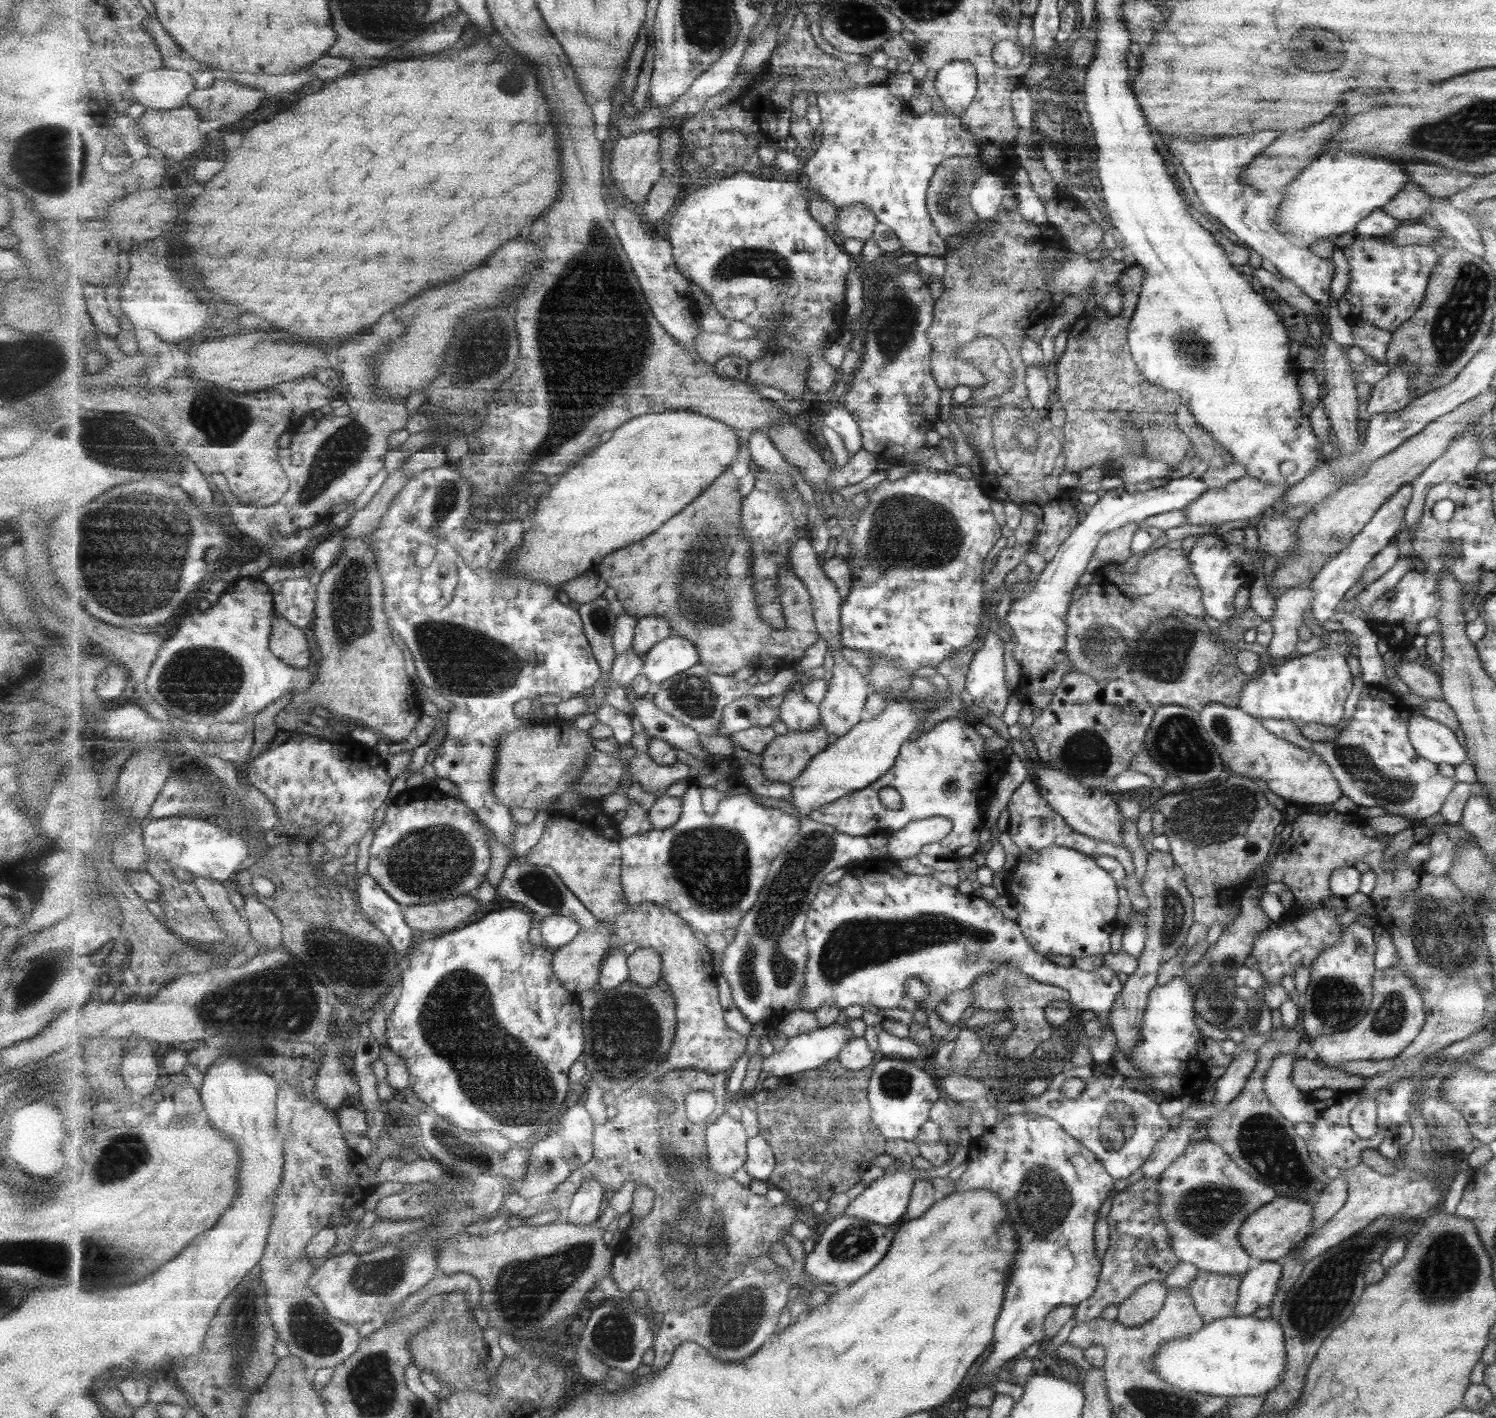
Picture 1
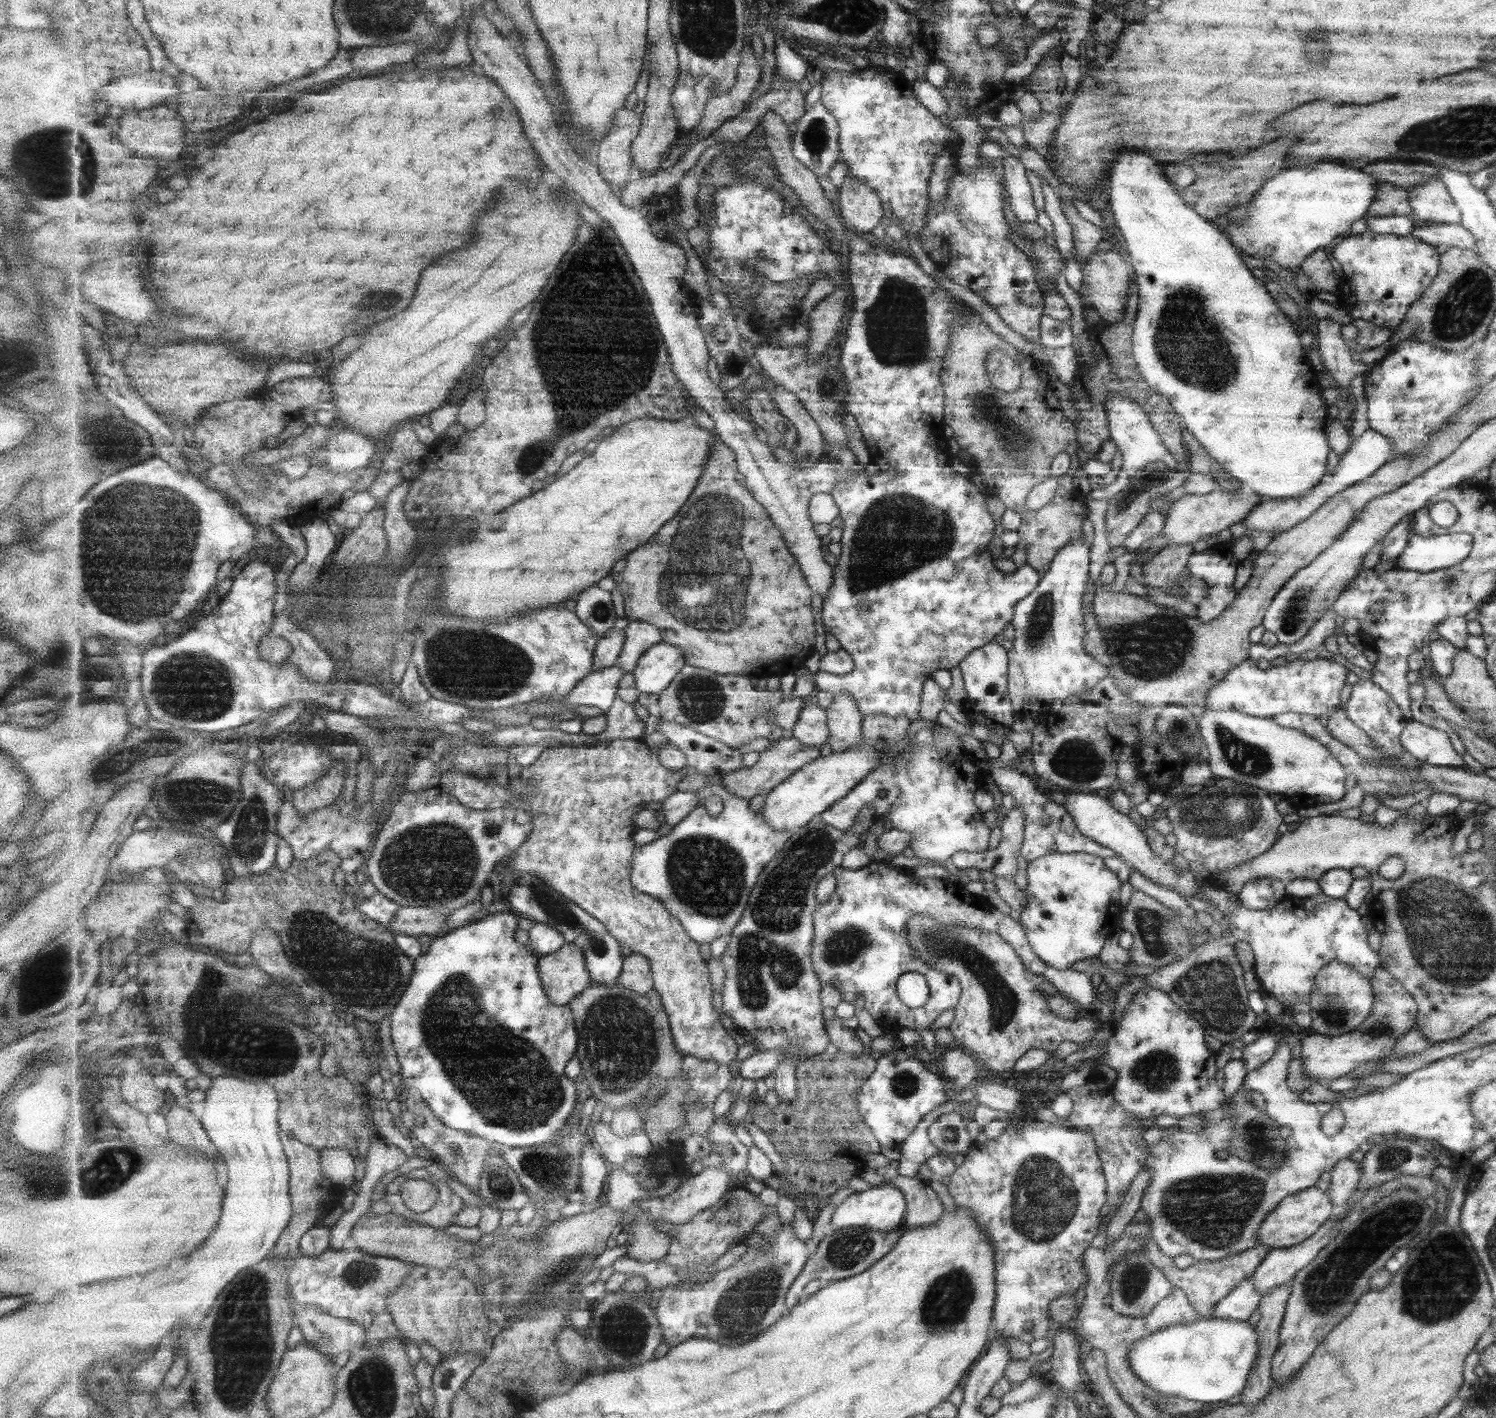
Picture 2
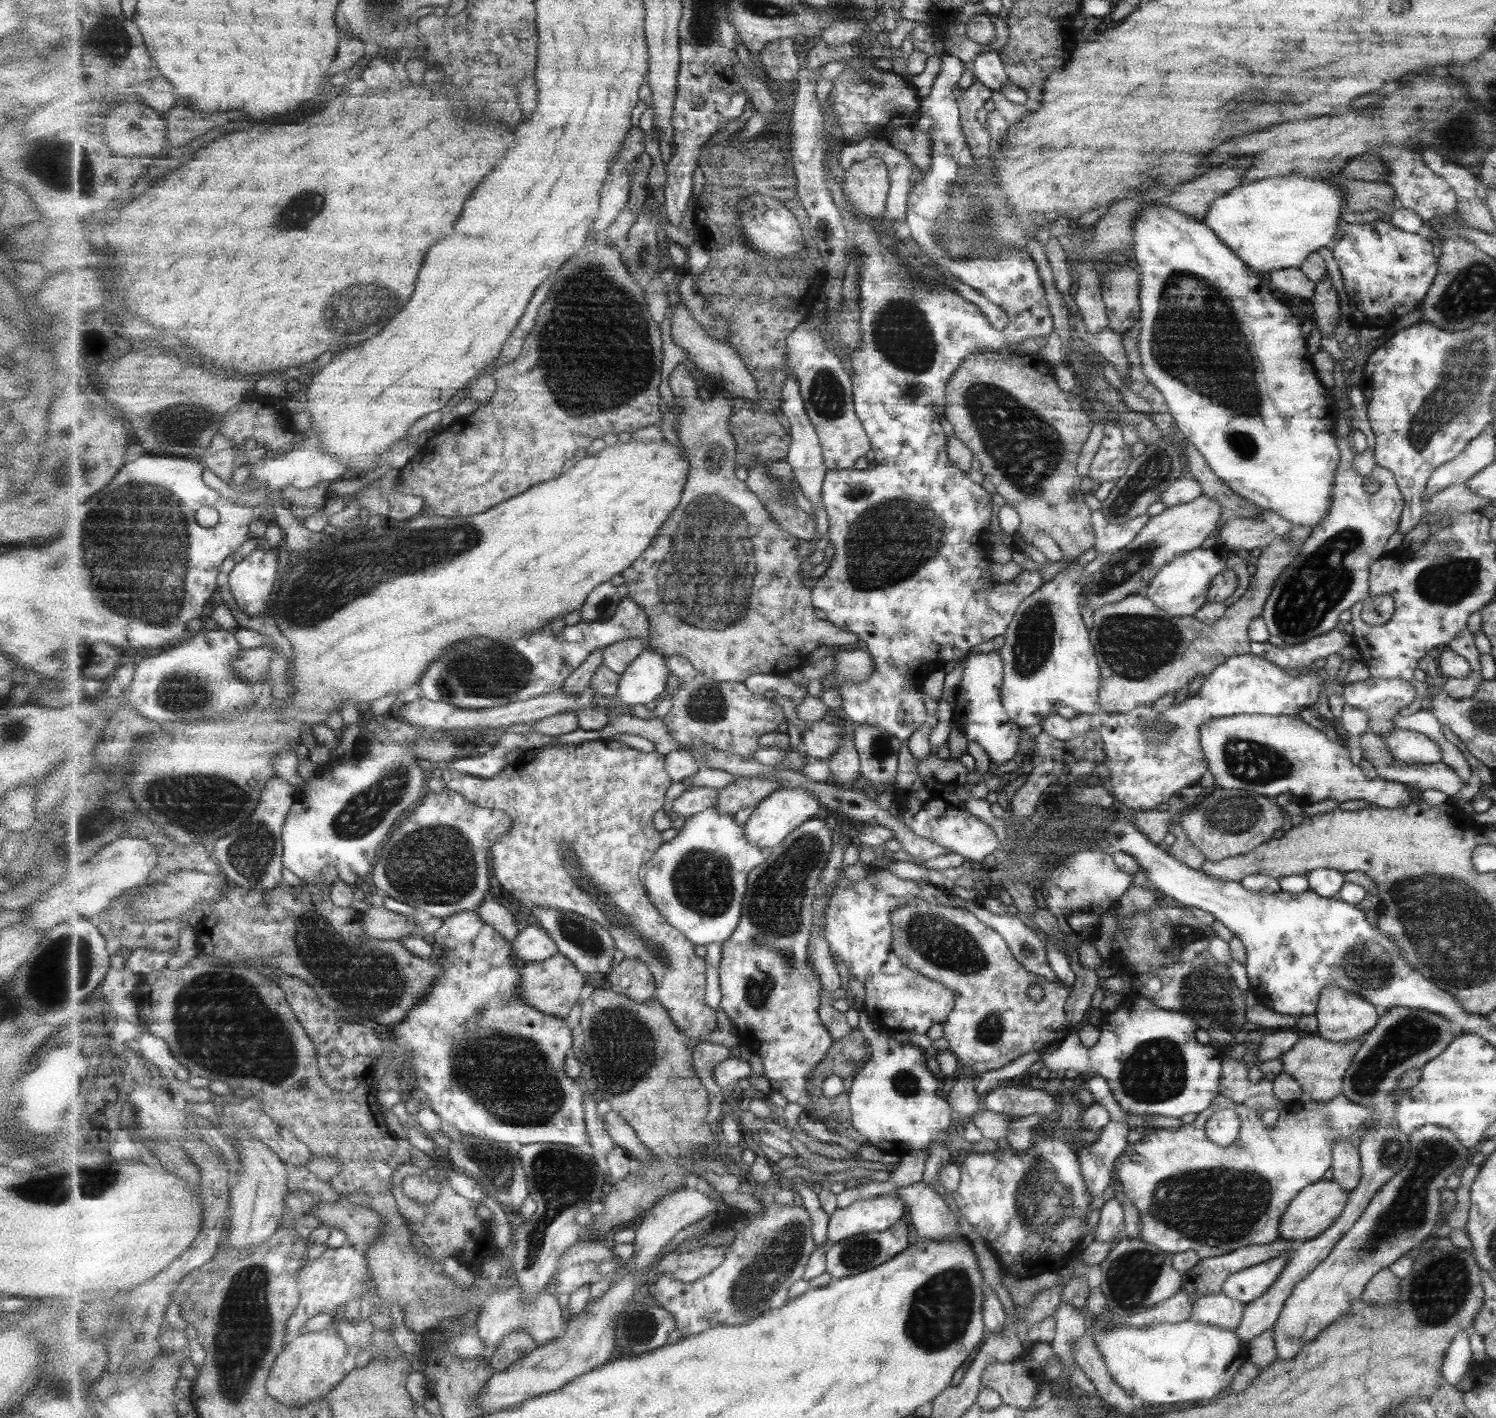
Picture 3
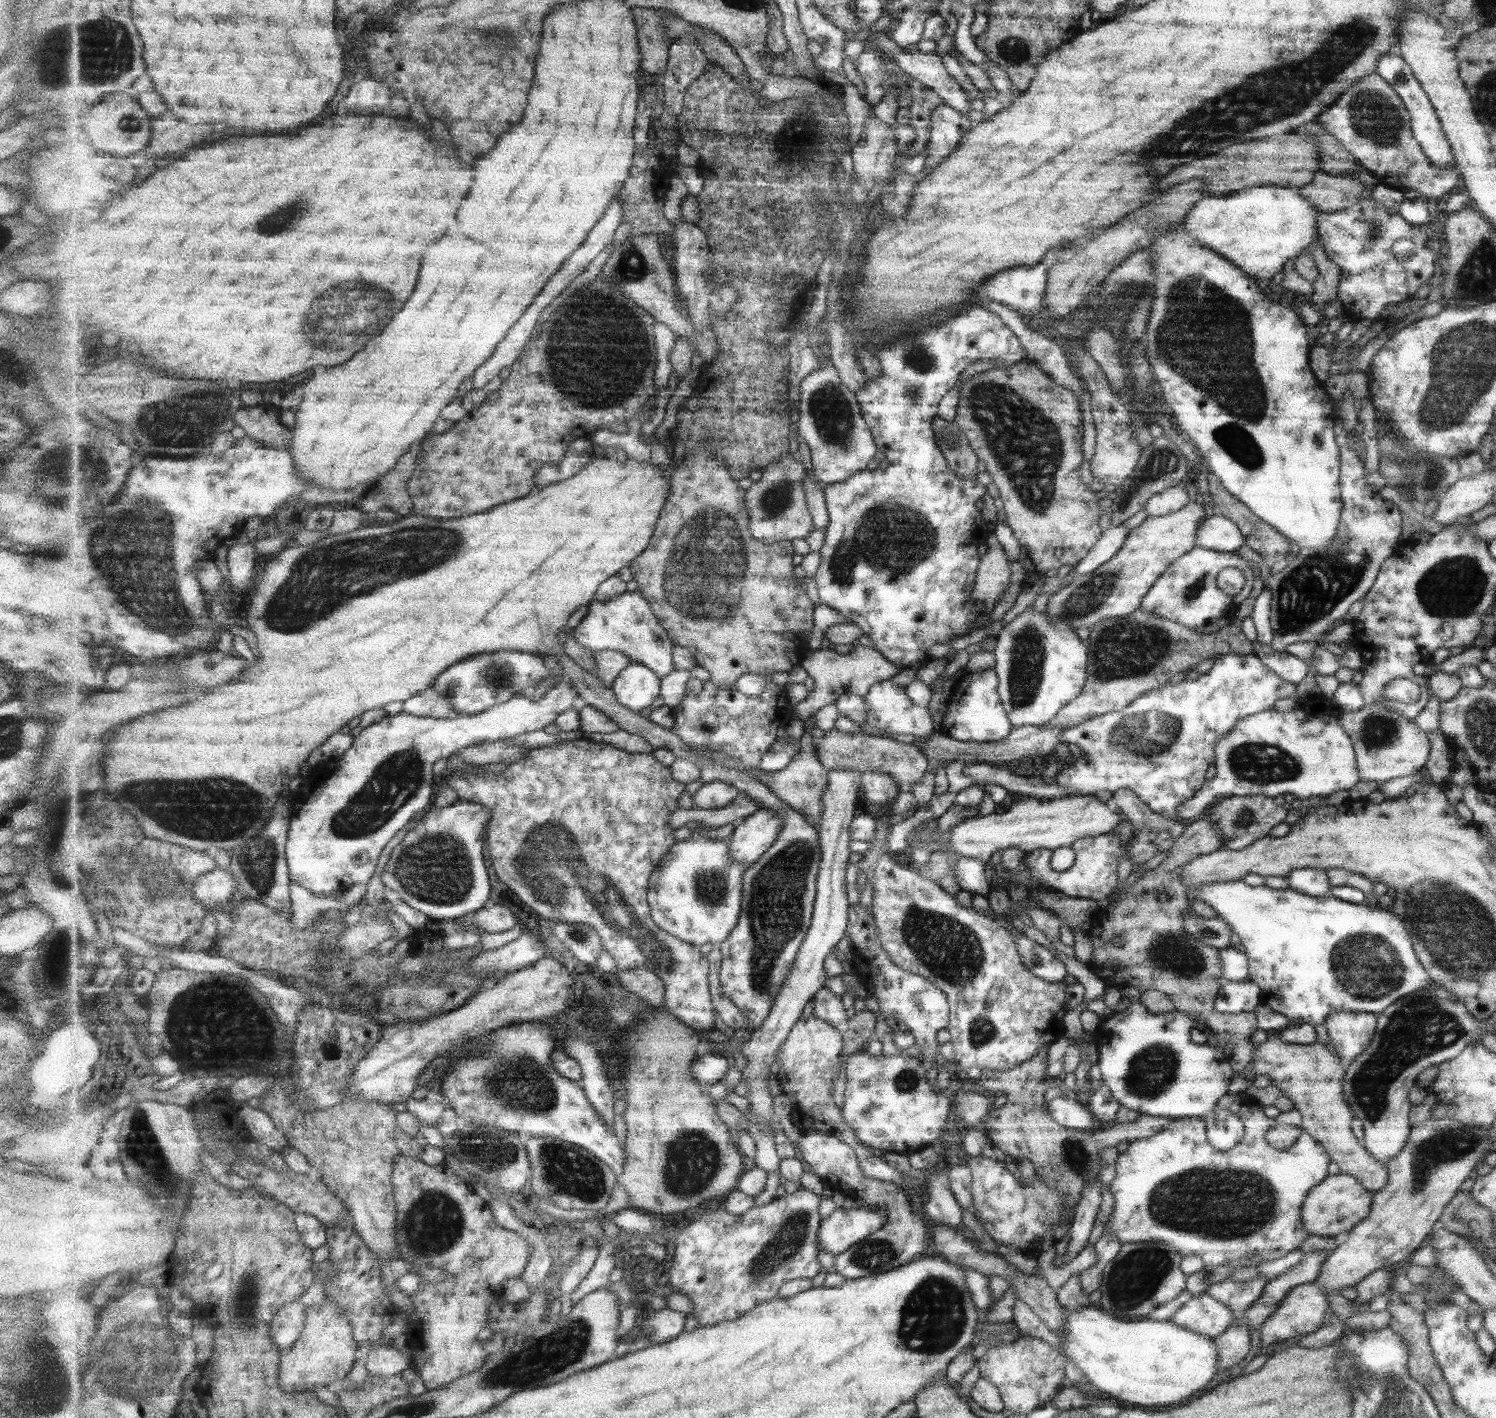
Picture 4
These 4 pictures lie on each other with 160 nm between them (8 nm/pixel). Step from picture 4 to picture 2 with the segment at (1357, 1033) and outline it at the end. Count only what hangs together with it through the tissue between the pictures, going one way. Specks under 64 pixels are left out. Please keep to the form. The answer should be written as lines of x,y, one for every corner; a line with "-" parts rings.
1335,959
1327,962
1315,973
1312,981
1313,988
1307,999
1310,1006
1310,1025
1307,1028
1311,1032
1326,1037
1339,1036
1353,1030
1369,1014
1373,1002
1370,980
1347,963

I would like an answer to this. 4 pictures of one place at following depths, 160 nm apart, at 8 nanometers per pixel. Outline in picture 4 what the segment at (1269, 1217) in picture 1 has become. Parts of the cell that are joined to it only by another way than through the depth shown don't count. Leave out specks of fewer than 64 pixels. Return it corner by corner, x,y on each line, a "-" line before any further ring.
1348,1174
1327,1175
1322,1182
1307,1192
1307,1196
1301,1204
1299,1223
1307,1235
1319,1237
1345,1235
1357,1222
1367,1218
1367,1212
1371,1206
1371,1196
1373,1194
1365,1191
1355,1181
1355,1178

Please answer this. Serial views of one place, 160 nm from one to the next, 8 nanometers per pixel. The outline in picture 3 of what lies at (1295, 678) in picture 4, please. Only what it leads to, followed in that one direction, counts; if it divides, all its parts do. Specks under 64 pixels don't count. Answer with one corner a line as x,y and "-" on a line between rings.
1338,626
1296,645
1278,647
1267,641
1250,642
1249,653
1264,658
1287,672
1295,673
1297,666
1313,668
1329,654
1338,653
1348,645
1351,645
1350,636

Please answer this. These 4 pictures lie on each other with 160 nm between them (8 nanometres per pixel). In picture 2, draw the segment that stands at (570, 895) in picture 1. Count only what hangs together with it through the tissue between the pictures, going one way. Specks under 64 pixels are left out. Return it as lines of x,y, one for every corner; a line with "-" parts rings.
525,873
513,880
508,892
511,910
519,916
529,916
537,923
547,923
563,933
567,943
579,946
586,954
586,965
595,982
606,986
616,985
621,976
626,956
621,952
621,943
610,930
575,901
570,901
558,890
551,888
541,877

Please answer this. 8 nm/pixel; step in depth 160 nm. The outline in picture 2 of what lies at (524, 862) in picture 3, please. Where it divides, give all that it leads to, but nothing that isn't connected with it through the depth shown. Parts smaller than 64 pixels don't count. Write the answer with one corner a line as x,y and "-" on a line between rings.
615,738
593,746
564,744
547,748
532,765
524,766
520,772
521,781
528,781
534,788
530,797
523,795
519,799
510,790
507,792
507,789
497,784
497,780
481,781
463,771
441,772
439,788
449,791
459,802
475,810
509,806
531,814
534,818
534,832
529,835
527,843
510,856
506,873
515,879
525,873
541,877
551,888
600,920
623,946
630,948
632,954
639,953
650,958
654,970
654,990
661,995
670,1016
672,1034
680,1053
685,1057
696,1056
701,1060
728,1065
737,1059
740,1045
725,1030
719,1012
713,1006
714,991
709,964
701,956
701,943
687,934
682,922
665,904
649,894
639,892
632,883
632,862
637,848
633,840
633,832
637,829
634,814
643,810
643,803
662,803
667,800
677,792
681,780
691,772
689,767
671,772
643,740

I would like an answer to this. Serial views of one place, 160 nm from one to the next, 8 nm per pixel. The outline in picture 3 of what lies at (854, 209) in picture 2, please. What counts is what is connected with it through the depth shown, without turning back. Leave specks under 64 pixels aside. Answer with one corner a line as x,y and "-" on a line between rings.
876,156
856,162
844,174
844,193
848,200
872,222
881,221
886,214
889,191
888,166

